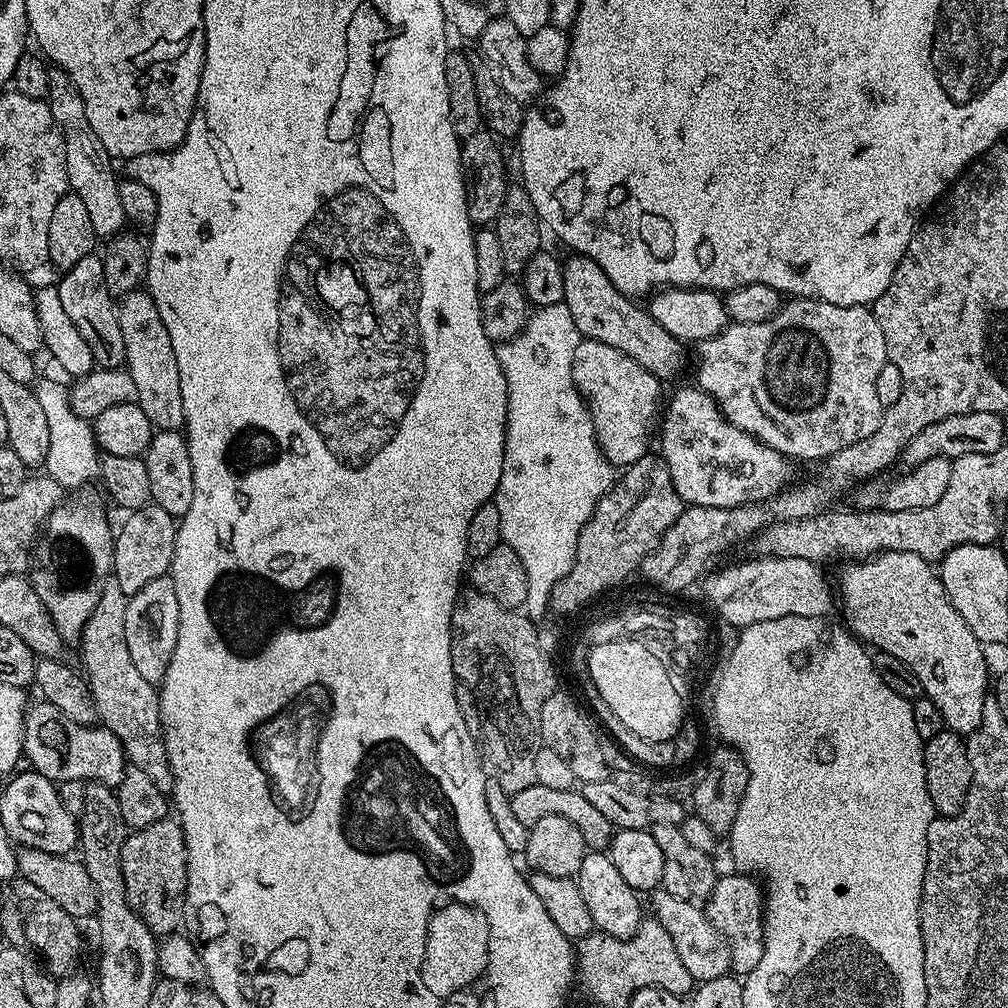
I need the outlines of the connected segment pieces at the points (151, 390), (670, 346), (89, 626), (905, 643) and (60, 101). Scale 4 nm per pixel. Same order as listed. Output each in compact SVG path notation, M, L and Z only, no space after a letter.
M147 291L129 292L119 301L120 329L126 342L124 363L138 386L138 403L150 418L153 429L161 432L179 432L185 427L182 410L182 382L178 378L178 362L174 358L174 346L170 346L170 334L162 326L158 306Z
M569 255L569 260L563 261L562 274L563 303L570 310L570 318L574 318L574 326L578 326L581 337L594 342L602 342L606 346L614 346L622 354L634 358L638 366L650 370L661 382L672 380L684 367L689 367L690 356L686 351L684 341L674 338L667 330L662 330L658 322L649 314L647 307L640 308L635 299L622 295L606 278L602 266L588 256Z
M114 582L105 583L98 606L84 627L78 647L84 651L88 689L96 703L99 723L122 742L129 765L142 770L165 794L172 791L172 771L164 745L160 722L160 700L157 685L151 684L134 667L130 646L126 646L126 606L128 597Z
M879 552L876 556L869 556L866 560L859 562L848 562L843 565L845 568L840 572L840 592L838 588L838 604L844 607L844 620L848 623L847 631L851 633L857 641L865 640L868 644L873 644L873 649L892 655L894 658L908 667L918 681L921 682L921 690L923 695L930 698L930 702L934 702L934 706L938 706L938 710L942 710L942 718L944 719L944 727L947 731L957 732L958 735L967 737L982 722L982 710L984 704L990 699L990 676L988 680L988 660L984 657L986 652L985 645L980 643L978 638L974 638L974 630L970 630L970 626L966 626L962 614L958 614L958 610L954 610L954 606L950 602L950 598L946 594L946 590L942 586L937 569L933 567L927 560L923 560L918 554L910 554L909 552Z
M55 66L48 68L49 88L47 101L50 114L54 114L54 122L64 136L66 150L66 174L68 187L82 198L86 211L90 214L90 226L94 226L97 234L105 232L111 238L121 233L126 226L122 198L118 187L118 175L112 169L113 157L109 156L106 146L98 142L98 134L94 134L94 126L90 126L90 118L86 118L86 106L79 90L64 69Z

